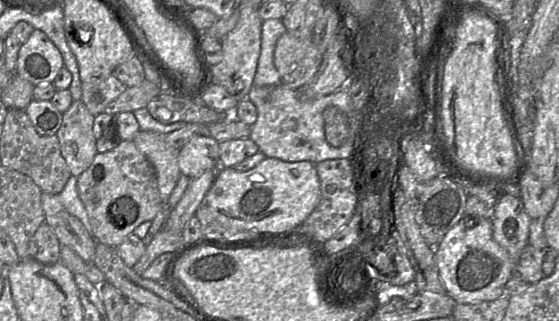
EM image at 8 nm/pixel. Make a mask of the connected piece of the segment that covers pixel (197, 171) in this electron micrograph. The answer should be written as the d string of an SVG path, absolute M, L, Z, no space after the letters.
M198 135L192 137L178 153L178 165L180 171L190 179L203 174L206 170L218 168L220 165L219 142L210 136Z

